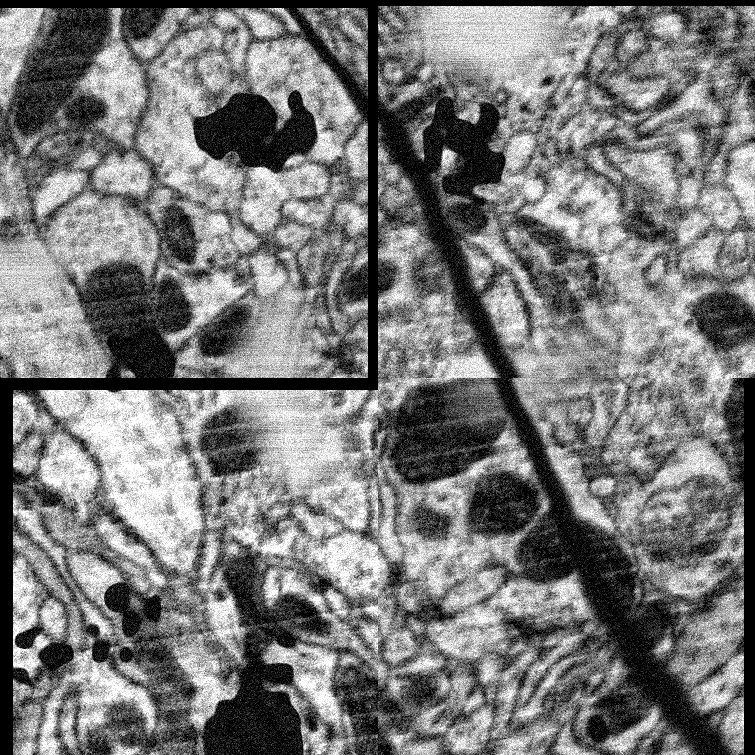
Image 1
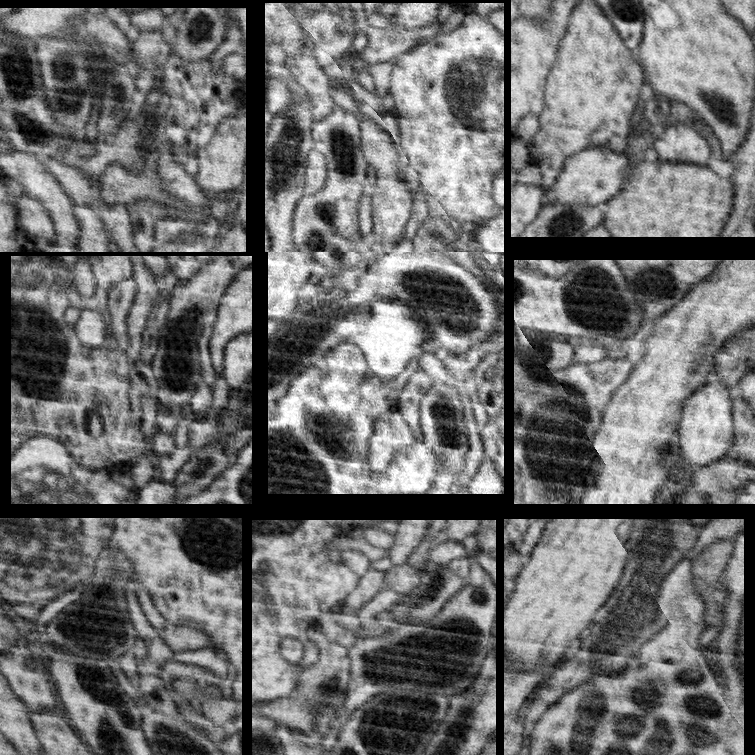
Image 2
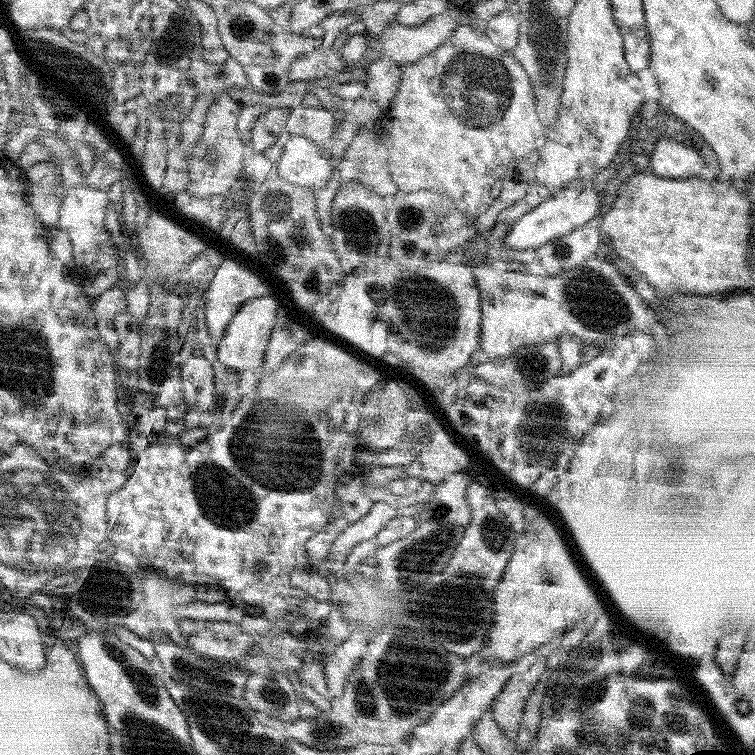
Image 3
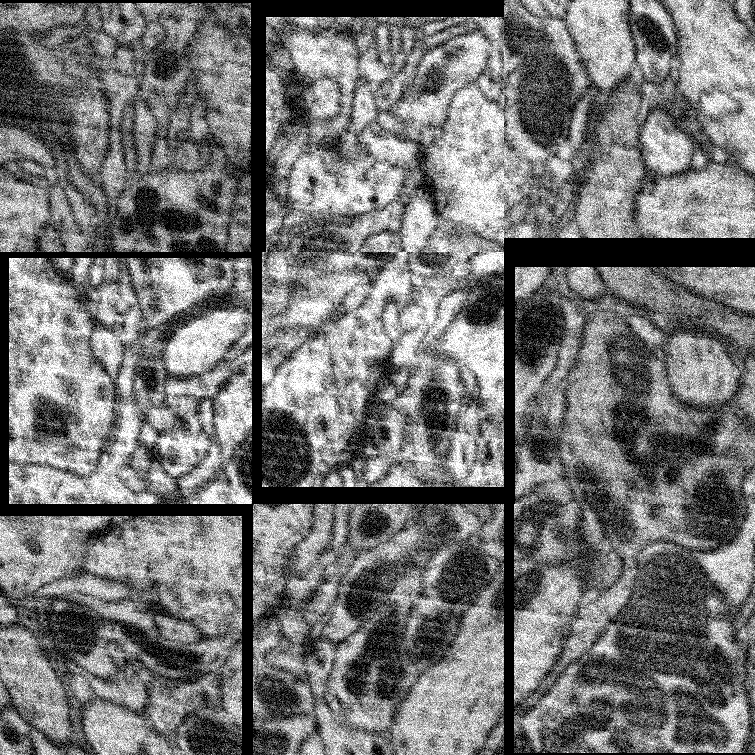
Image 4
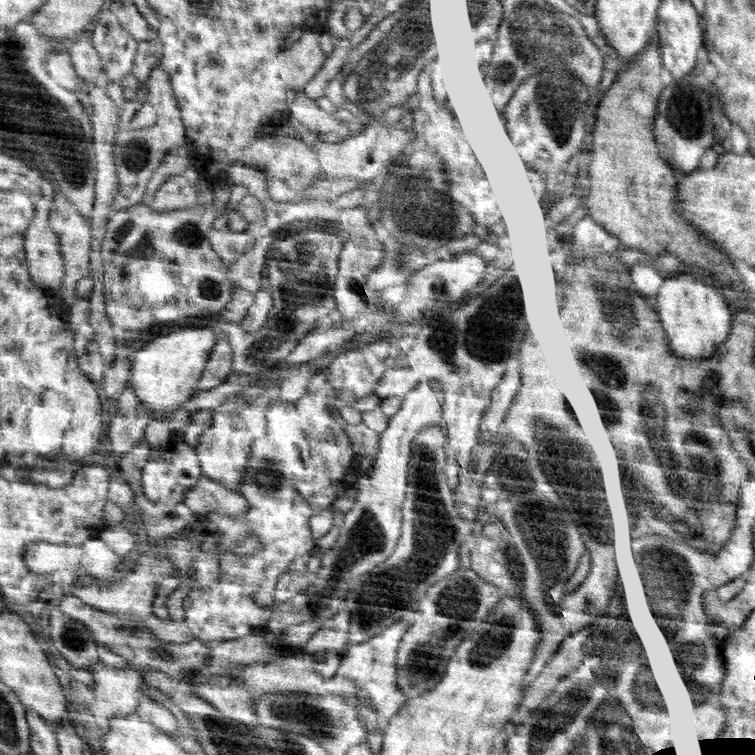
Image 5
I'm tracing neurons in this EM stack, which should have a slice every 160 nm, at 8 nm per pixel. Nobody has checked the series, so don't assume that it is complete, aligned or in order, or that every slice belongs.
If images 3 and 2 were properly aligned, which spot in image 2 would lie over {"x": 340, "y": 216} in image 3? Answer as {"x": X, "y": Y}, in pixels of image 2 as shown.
{"x": 367, "y": 230}

